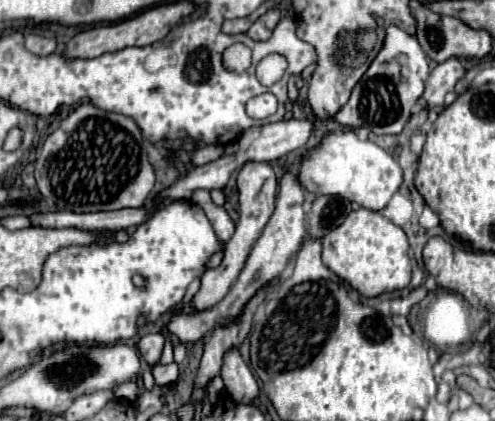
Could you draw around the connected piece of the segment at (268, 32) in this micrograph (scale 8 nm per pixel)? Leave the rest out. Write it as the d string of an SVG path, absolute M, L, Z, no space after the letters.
M268 10L266 14L262 14L248 30L248 36L252 40L268 40L276 28L276 24L280 22L280 12L278 10Z

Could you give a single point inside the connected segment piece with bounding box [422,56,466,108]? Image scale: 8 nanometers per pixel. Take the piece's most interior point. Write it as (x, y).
(443, 78)

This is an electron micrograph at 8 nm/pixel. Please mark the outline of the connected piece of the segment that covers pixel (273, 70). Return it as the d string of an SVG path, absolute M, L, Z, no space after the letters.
M272 54L272 56L266 56L260 60L260 64L256 66L256 78L262 86L270 88L274 82L278 82L284 74L284 58L278 56L278 54Z

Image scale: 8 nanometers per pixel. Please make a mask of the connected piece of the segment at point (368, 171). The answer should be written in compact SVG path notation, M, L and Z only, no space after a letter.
M328 132L320 146L312 150L308 160L302 160L298 170L300 184L314 194L330 194L342 196L350 202L358 202L368 210L382 210L390 202L390 198L402 186L402 170L398 162L378 144L366 140L358 140L354 132Z

